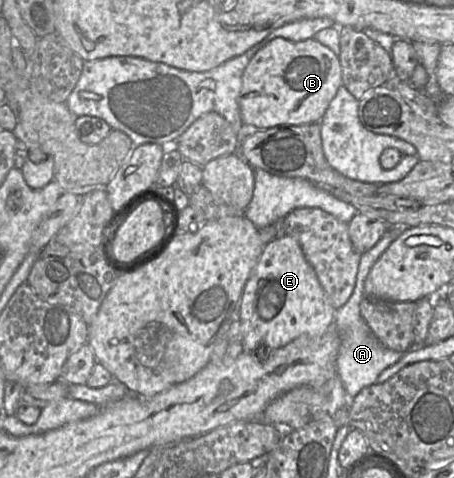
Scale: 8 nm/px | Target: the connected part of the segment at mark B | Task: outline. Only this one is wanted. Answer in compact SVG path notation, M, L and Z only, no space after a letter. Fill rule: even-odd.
M275 38L253 56L242 76L239 107L245 126L244 133L280 125L319 123L341 85L342 75L339 57L315 38L300 42Z

